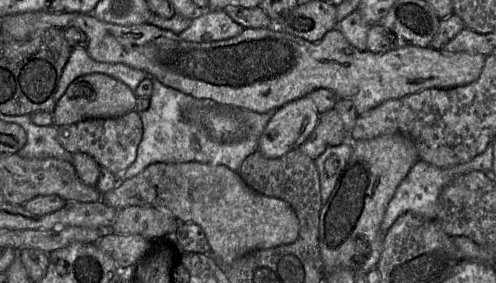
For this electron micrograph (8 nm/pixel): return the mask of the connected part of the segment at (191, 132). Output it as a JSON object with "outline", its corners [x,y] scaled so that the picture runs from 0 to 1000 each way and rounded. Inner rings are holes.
{"outline":[[[306,276],[306,290],[308,318],[306,332],[300,339],[302,371],[292,392],[280,399],[286,428],[288,470],[286,491],[276,523],[274,562],[248,608],[248,615],[234,615],[238,640],[250,640],[270,625],[308,576],[401,572],[421,583],[452,583],[468,604],[480,608],[492,562],[520,530],[522,484],[554,396],[554,389],[546,389],[536,399],[518,399],[500,385],[472,382],[474,410],[488,442],[492,481],[470,502],[446,502],[425,484],[411,442],[411,410],[431,378],[456,371],[442,371],[435,360],[419,350],[397,350],[385,336],[333,304],[313,276]]]}

